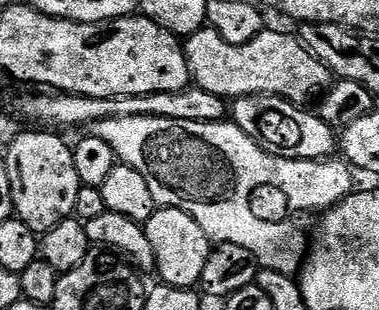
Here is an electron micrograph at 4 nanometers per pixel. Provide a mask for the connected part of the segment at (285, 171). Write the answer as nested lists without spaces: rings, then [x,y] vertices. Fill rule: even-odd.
[[[115,117],[97,120],[91,131],[111,145],[120,162],[147,177],[154,204],[182,207],[188,215],[195,217],[195,221],[199,221],[203,233],[207,233],[210,240],[243,245],[243,249],[251,249],[251,253],[255,253],[262,268],[291,276],[296,276],[306,262],[307,239],[301,236],[299,228],[289,224],[289,210],[324,212],[341,202],[355,187],[354,172],[348,162],[337,157],[284,159],[272,155],[232,121],[200,123],[167,117]]]

